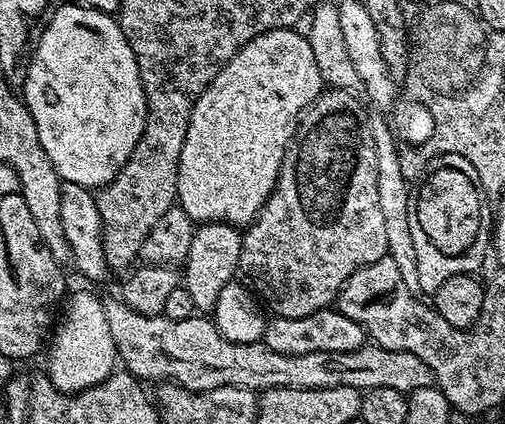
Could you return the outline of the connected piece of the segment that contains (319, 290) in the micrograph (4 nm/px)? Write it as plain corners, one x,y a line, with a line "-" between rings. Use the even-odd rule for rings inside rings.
333,88
323,89
318,98
311,106
307,106
302,117
298,120
298,128
294,131
294,138
286,150
282,161
282,167
278,173
278,179
274,185
273,192
268,200
262,205
262,211
258,217
245,227
242,234
242,247
240,248
240,260
238,269
241,277
252,287
254,294
264,303
265,309
271,315
280,318
299,318
300,316
312,316
312,312
325,310
335,305
338,294
345,286
345,282
353,276
362,266
372,264
376,260
387,257
388,232
384,229
384,211
380,209
380,188
376,188
376,168
362,168
362,152
368,145
365,137
358,138
357,122
365,123
368,113
362,107
362,102
351,91
335,90

